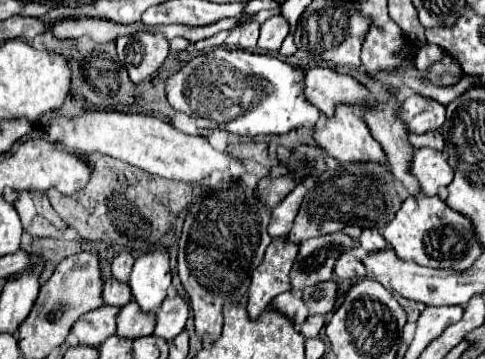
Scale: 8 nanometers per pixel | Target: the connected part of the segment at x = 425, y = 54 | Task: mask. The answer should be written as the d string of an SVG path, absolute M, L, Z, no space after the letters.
M428 43L428 45L424 45L424 47L418 51L418 55L414 57L414 65L416 65L418 71L424 73L424 71L426 71L434 61L438 61L442 55L444 55L442 49L438 49L436 45L430 45L430 43Z

